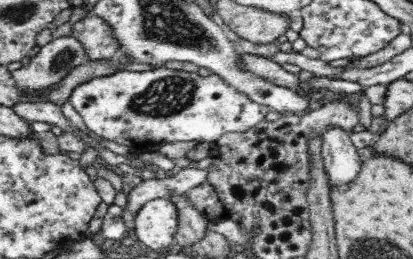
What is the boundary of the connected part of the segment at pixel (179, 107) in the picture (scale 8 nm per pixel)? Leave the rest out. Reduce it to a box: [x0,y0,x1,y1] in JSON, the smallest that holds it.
[68,68,269,154]

